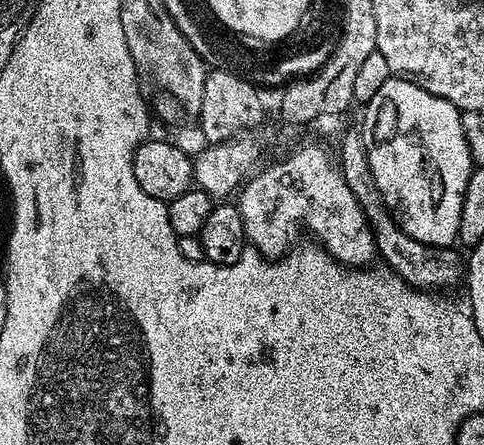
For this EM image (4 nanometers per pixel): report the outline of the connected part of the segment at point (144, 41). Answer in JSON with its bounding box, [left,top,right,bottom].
[122,18,210,116]

